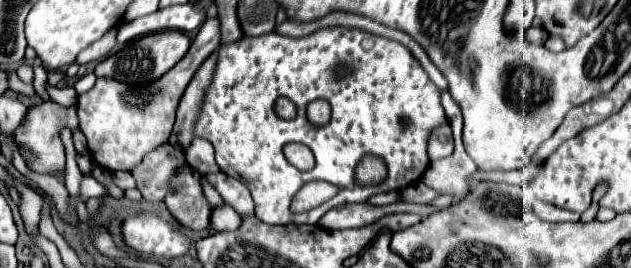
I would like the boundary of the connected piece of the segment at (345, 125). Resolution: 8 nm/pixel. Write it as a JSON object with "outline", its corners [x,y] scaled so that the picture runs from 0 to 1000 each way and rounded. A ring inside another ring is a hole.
{"outline":[[[528,97],[528,104],[515,104],[515,112],[502,112],[499,127],[490,127],[490,134],[480,134],[480,142],[458,142],[458,134],[445,134],[445,127],[417,127],[417,134],[407,134],[407,142],[388,142],[388,149],[379,149],[379,157],[368,157],[355,164],[349,175],[344,239],[341,246],[341,269],[338,269],[338,306],[328,321],[325,336],[325,366],[319,373],[319,403],[315,403],[315,433],[309,448],[309,470],[306,470],[306,507],[309,515],[322,515],[322,522],[331,522],[341,552],[341,597],[344,597],[344,619],[350,642],[357,649],[366,649],[369,664],[379,664],[382,679],[388,679],[395,701],[398,701],[398,731],[404,746],[404,799],[414,828],[420,836],[502,836],[509,821],[509,806],[515,791],[521,791],[525,776],[531,769],[540,769],[540,761],[566,761],[566,754],[582,754],[588,731],[594,724],[607,724],[607,716],[616,716],[616,709],[639,709],[645,701],[648,687],[667,672],[670,642],[677,634],[677,612],[680,612],[680,590],[677,590],[677,507],[686,478],[699,470],[708,455],[702,396],[699,396],[699,336],[680,299],[680,284],[674,276],[674,261],[667,254],[667,239],[661,231],[661,216],[655,216],[648,201],[648,187],[642,187],[639,164],[632,157],[623,157],[616,142],[607,142],[607,134],[594,134],[594,127],[585,127],[578,112],[556,112],[556,104],[544,104],[544,97]],[[537,246],[547,246],[556,261],[556,276],[550,276],[547,291],[531,291],[531,254]],[[464,269],[502,269],[499,276],[499,306],[496,291],[477,291],[477,276],[464,276]],[[439,366],[458,366],[468,396],[471,396],[471,433],[464,448],[448,448],[439,433],[436,418],[436,381]],[[499,366],[515,366],[521,388],[525,388],[525,455],[515,463],[515,470],[499,470],[487,448],[487,425],[483,425],[483,403],[490,381],[496,381]],[[645,440],[648,448],[648,470],[639,470],[635,448]],[[458,530],[474,530],[474,537],[483,537],[496,560],[499,575],[499,627],[490,634],[490,642],[477,642],[471,634],[464,612],[455,604],[455,590],[448,582],[448,545],[458,537]],[[578,582],[601,582],[607,590],[610,619],[613,619],[613,664],[601,687],[566,687],[563,679],[563,627],[566,612],[578,590]],[[496,672],[515,672],[521,687],[531,687],[537,701],[534,731],[528,731],[525,746],[499,769],[496,784],[490,791],[477,791],[477,799],[468,799],[461,791],[461,746],[464,731],[480,701],[480,687],[487,679],[496,679]]]}

